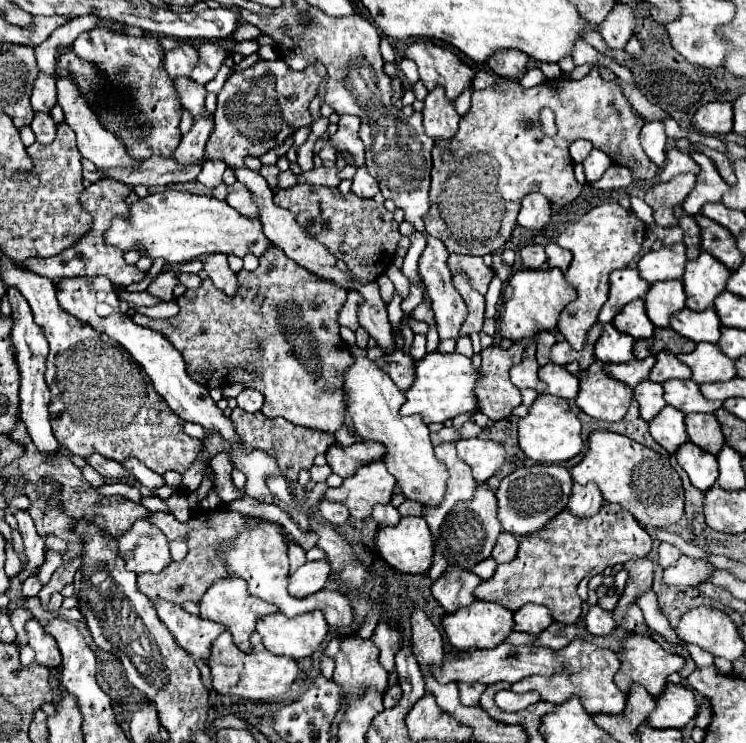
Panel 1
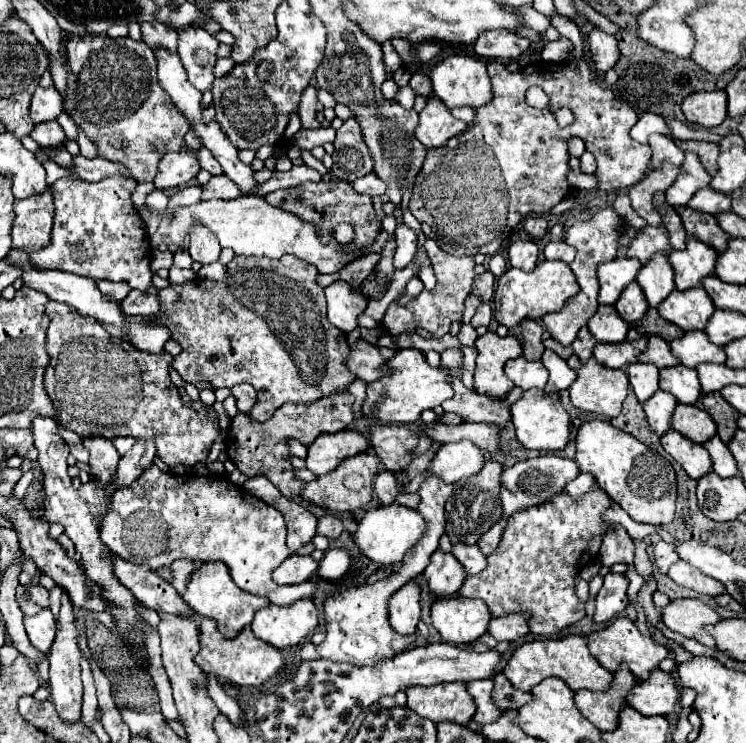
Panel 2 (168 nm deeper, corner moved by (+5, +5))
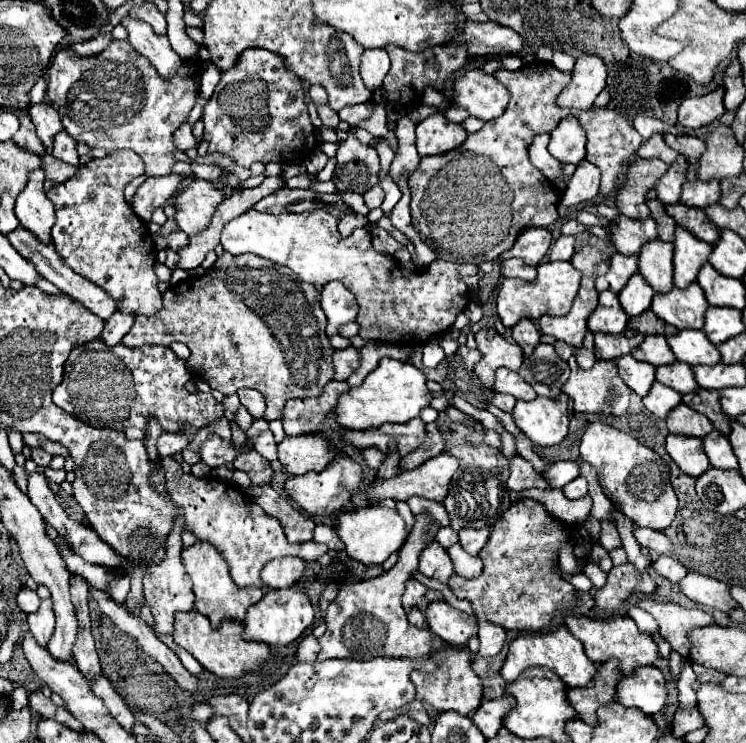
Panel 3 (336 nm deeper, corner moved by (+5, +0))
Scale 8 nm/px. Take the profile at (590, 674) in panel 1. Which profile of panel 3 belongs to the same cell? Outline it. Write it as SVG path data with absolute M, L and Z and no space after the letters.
M559 627L553 633L535 633L535 635L519 635L515 641L509 645L509 655L505 659L505 665L501 669L501 675L507 683L513 683L515 679L521 677L523 671L531 667L547 667L555 675L561 677L561 681L567 687L587 687L595 675L597 675L597 665L587 659L583 645L579 639L575 639L567 627Z

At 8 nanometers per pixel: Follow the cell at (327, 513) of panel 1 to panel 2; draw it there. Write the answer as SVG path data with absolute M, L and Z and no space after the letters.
M329 514L319 518L319 522L317 522L317 534L327 536L327 538L339 538L341 532L343 532L343 522L339 518L329 516Z

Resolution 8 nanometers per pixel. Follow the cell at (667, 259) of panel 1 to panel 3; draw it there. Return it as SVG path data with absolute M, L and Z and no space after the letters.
M625 215L619 217L619 221L609 223L611 241L623 255L639 255L641 245L657 239L657 225L653 219L635 221Z

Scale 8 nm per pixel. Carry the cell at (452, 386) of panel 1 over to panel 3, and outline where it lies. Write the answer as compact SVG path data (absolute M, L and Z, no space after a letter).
M385 357L385 359L381 359L379 367L375 371L371 371L359 387L351 387L347 393L343 393L339 397L335 413L337 413L337 421L347 429L373 429L373 427L381 427L385 423L407 423L407 421L415 419L423 407L429 407L431 399L433 399L433 393L429 391L427 375L421 369L413 367L407 361L397 361L397 359Z

